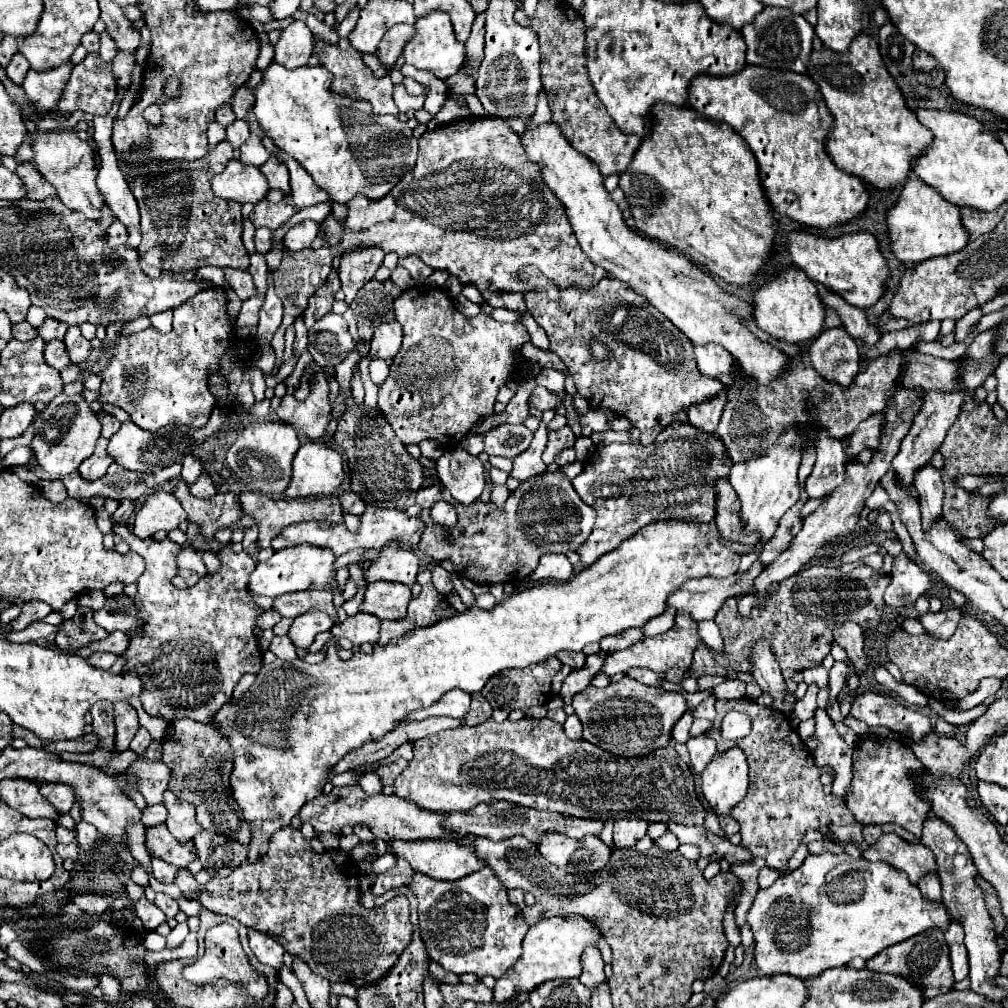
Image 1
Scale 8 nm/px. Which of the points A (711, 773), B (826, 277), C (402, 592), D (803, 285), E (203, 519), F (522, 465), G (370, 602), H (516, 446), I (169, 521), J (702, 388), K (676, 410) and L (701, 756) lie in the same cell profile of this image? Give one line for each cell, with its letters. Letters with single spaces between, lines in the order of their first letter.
A
B
C G
D
E
F
H
I
J K
L

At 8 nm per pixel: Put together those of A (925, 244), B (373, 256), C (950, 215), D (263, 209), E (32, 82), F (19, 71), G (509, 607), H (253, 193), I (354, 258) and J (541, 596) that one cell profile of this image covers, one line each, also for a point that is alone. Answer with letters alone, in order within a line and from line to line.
A C
B I
D
E
F
G J
H

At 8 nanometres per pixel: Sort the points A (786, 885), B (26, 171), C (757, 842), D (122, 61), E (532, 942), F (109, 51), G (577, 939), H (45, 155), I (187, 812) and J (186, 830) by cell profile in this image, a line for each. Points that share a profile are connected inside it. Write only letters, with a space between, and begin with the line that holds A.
A
B
C
D
E G
F
H
I J

